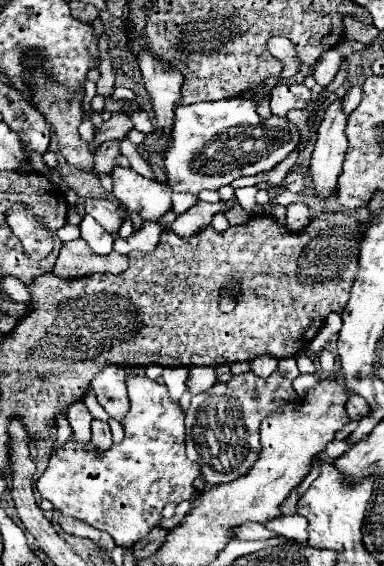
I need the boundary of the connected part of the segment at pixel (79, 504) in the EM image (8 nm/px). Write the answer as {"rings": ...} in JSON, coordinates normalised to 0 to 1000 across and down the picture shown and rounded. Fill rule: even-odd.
{"rings":[[[331,664],[331,696],[336,696],[336,728],[315,749],[326,770],[310,784],[294,784],[279,799],[263,799],[242,781],[211,784],[190,770],[148,795],[138,795],[122,830],[96,848],[96,866],[107,880],[128,883],[143,898],[164,898],[164,912],[185,912],[227,922],[232,929],[268,936],[294,947],[305,965],[336,968],[352,958],[372,954],[393,933],[419,919],[419,901],[435,890],[466,890],[497,883],[513,869],[503,848],[523,837],[523,827],[482,806],[482,724],[466,717],[466,707],[451,707],[430,678],[388,671],[383,664]]]}

